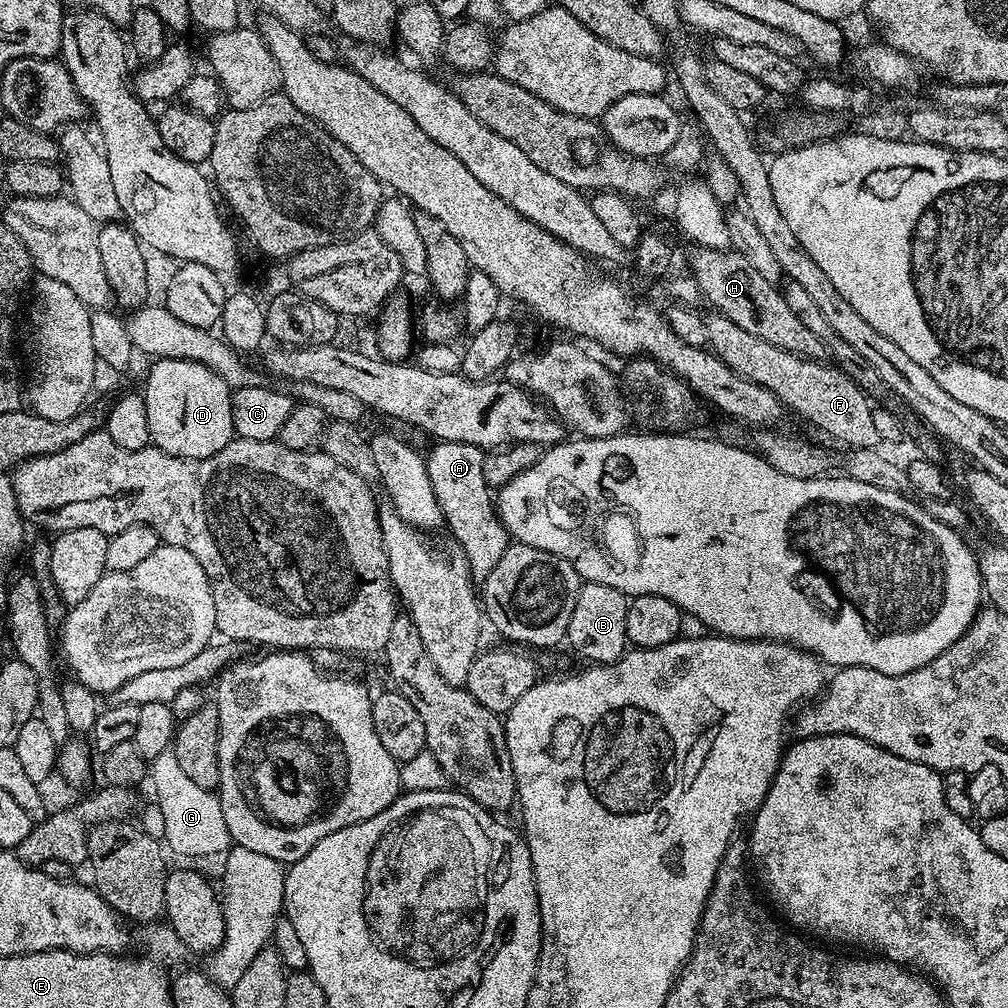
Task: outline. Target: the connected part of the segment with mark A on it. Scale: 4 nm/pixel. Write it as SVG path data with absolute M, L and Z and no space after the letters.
M445 440L433 443L432 453L427 453L428 473L430 474L430 486L434 486L434 498L438 498L438 506L444 515L446 528L452 531L456 539L455 547L463 553L466 562L469 563L470 574L473 581L482 582L490 578L490 570L498 566L502 554L506 554L510 543L508 531L496 511L493 489L488 487L485 476L482 474L482 462L485 449L467 444L466 442L446 442Z

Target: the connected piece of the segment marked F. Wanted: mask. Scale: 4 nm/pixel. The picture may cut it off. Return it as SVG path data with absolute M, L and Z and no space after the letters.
M709 315L707 322L710 351L719 360L726 362L726 366L730 366L734 374L770 390L770 394L779 398L785 409L792 411L793 408L806 423L813 424L830 439L848 444L849 449L876 448L881 443L878 430L874 430L874 404L873 401L868 401L871 400L869 393L855 384L841 368L827 368L827 363L808 360L790 350L770 346L770 342L742 330L742 326L736 326L725 316Z

